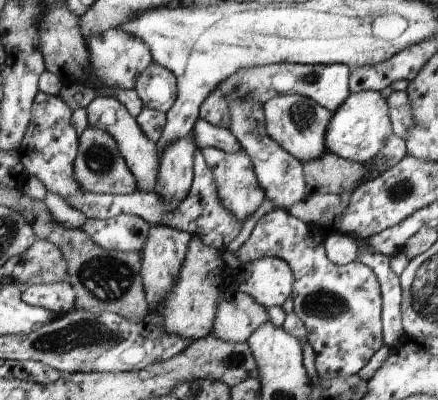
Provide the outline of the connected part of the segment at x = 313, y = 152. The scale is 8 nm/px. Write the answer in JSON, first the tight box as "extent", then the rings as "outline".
{"extent":[264,94,334,162],"outline":[[[299,94],[276,96],[264,103],[265,125],[267,133],[293,157],[300,162],[309,162],[321,158],[327,153],[326,135],[334,117],[334,112],[323,107],[315,100]]]}

